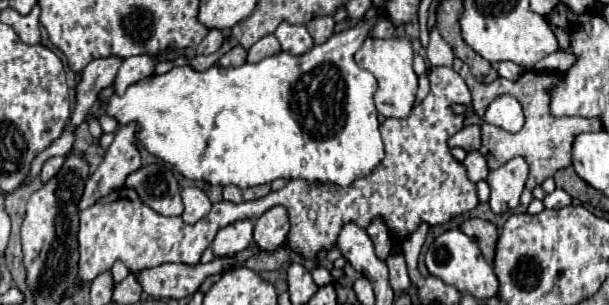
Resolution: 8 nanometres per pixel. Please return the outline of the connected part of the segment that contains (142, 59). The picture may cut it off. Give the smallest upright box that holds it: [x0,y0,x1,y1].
[112,55,156,95]

